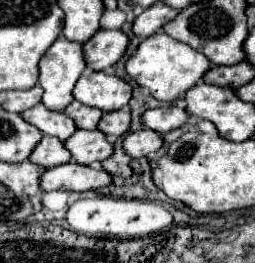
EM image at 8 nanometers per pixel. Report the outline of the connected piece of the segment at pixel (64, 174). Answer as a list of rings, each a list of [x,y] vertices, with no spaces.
[[[68,162],[56,168],[48,168],[40,176],[40,188],[44,192],[52,190],[66,190],[66,192],[84,192],[84,190],[98,190],[106,186],[110,178],[102,168],[78,166],[76,162]]]

